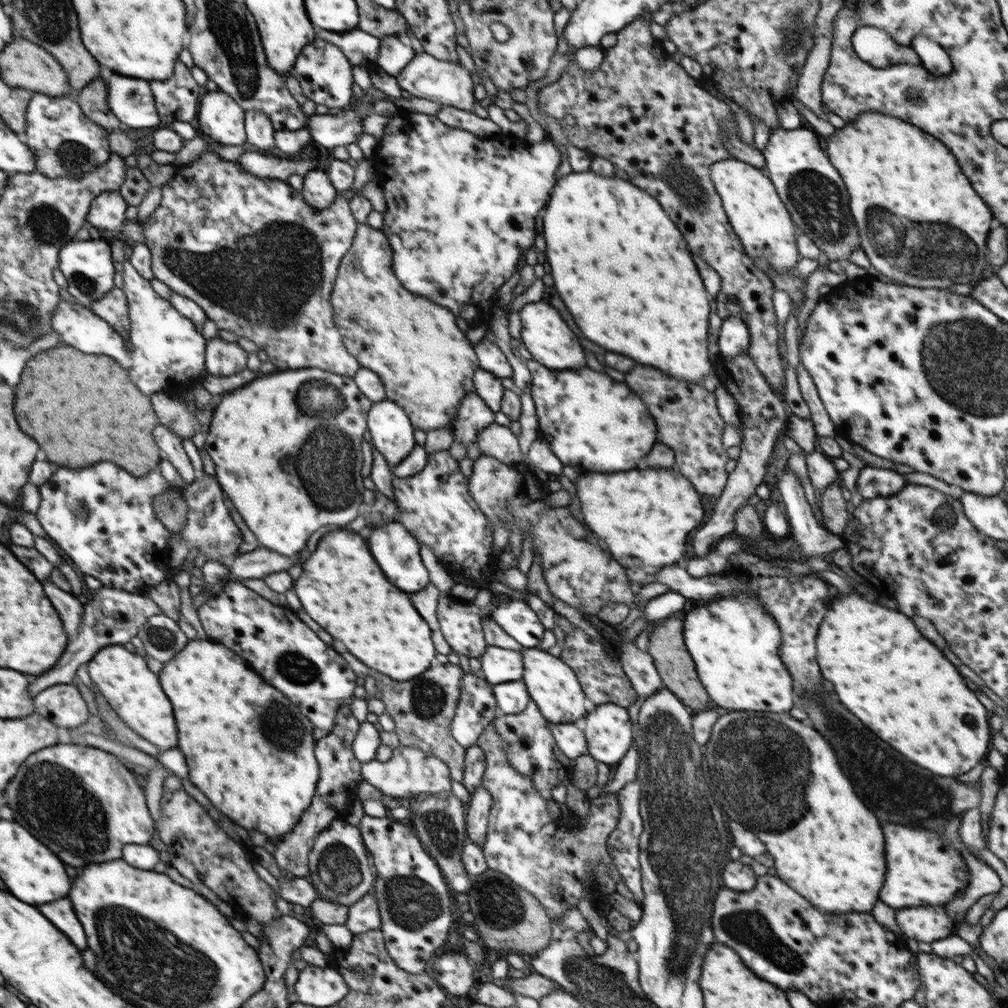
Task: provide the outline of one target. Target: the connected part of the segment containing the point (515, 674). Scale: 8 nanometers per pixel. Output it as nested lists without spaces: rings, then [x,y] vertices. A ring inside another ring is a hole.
[[[487,646],[480,660],[482,678],[488,681],[490,686],[504,681],[522,680],[524,661],[521,652],[517,650]]]

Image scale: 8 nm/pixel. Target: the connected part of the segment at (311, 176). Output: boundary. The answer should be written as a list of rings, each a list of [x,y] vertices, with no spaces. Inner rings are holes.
[[[311,170],[303,176],[303,180],[304,184],[300,191],[307,204],[318,210],[329,208],[332,205],[338,192],[330,182],[328,175],[326,176],[326,172]]]

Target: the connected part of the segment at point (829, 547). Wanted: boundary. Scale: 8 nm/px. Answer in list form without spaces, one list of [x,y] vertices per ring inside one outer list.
[[[791,468],[778,479],[786,505],[789,533],[804,556],[822,556],[846,546],[841,535],[831,533],[819,522],[806,498],[802,483]]]

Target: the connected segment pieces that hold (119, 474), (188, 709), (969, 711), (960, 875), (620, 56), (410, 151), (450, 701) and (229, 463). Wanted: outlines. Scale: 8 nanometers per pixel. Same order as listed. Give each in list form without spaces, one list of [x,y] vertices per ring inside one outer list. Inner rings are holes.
[[[100,462],[80,470],[58,468],[48,481],[39,486],[41,503],[36,515],[44,532],[60,546],[61,553],[82,575],[94,576],[103,587],[134,593],[140,591],[141,586],[161,583],[164,579],[161,564],[170,562],[168,554],[174,532],[170,532],[157,517],[153,502],[169,487],[171,484],[159,470],[136,477],[112,462]]]
[[[190,639],[184,648],[163,663],[159,680],[176,704],[180,720],[180,750],[190,768],[189,780],[198,786],[224,816],[248,831],[258,830],[280,839],[296,827],[315,795],[319,764],[312,735],[314,724],[276,688],[266,684],[237,652],[212,639]]]
[[[838,592],[831,596],[830,608],[816,636],[818,664],[824,678],[834,684],[842,704],[846,704],[854,716],[914,764],[920,764],[938,776],[952,778],[972,770],[980,758],[986,756],[990,746],[988,710],[968,688],[956,666],[952,666],[930,640],[922,638],[910,618],[862,596],[859,593],[840,595]]]
[[[884,824],[884,836],[886,836],[886,882],[880,892],[880,900],[888,906],[900,909],[910,906],[945,906],[953,902],[953,898],[965,890],[969,885],[971,874],[964,860],[962,851],[949,845],[942,836],[942,831],[927,831],[923,828],[908,828],[898,824]]]
[[[645,12],[619,30],[616,33],[617,43],[605,49],[604,60],[596,70],[583,71],[575,63],[575,53],[569,52],[568,68],[555,83],[538,90],[537,104],[548,116],[558,120],[570,144],[588,151],[593,157],[602,156],[610,160],[616,166],[614,176],[622,177],[643,188],[659,202],[665,212],[668,212],[668,216],[672,216],[672,222],[680,228],[691,252],[720,275],[721,289],[714,298],[720,318],[725,319],[730,314],[726,308],[729,299],[740,302],[742,309],[739,317],[746,324],[750,336],[748,355],[771,389],[783,397],[786,374],[781,355],[778,353],[780,332],[776,327],[778,319],[772,303],[775,287],[769,276],[760,272],[754,266],[752,258],[748,258],[743,242],[736,236],[726,218],[722,201],[709,175],[711,164],[732,158],[724,148],[721,126],[726,121],[736,119],[728,104],[710,95],[704,87],[700,87],[696,79],[682,68],[681,63],[675,63],[672,54],[664,51],[662,41],[650,33],[650,22],[652,15]]]
[[[407,112],[402,118],[398,118],[398,114],[390,118],[388,125],[383,130],[381,142],[377,149],[377,154],[382,160],[382,171],[388,177],[388,181],[381,185],[386,201],[386,211],[384,212],[384,227],[382,232],[392,247],[392,268],[394,276],[404,284],[404,288],[408,288],[414,294],[426,296],[428,300],[432,300],[434,304],[446,306],[450,308],[450,312],[454,312],[456,316],[464,316],[467,322],[476,321],[480,317],[480,312],[488,312],[491,305],[492,296],[500,290],[504,283],[514,276],[514,270],[518,268],[518,264],[522,258],[526,256],[526,252],[532,248],[534,238],[536,238],[537,216],[546,209],[547,203],[551,196],[550,190],[554,188],[557,180],[554,177],[558,166],[562,162],[562,155],[554,145],[552,140],[544,140],[536,142],[536,144],[528,145],[525,140],[512,138],[512,135],[502,136],[500,140],[492,139],[486,136],[476,136],[471,132],[461,128],[452,128],[444,124],[437,115],[420,114],[419,112]]]
[[[450,662],[434,663],[427,671],[408,681],[396,681],[374,672],[376,687],[382,693],[380,703],[386,705],[395,724],[395,733],[401,746],[418,748],[424,754],[436,756],[449,768],[451,780],[461,782],[463,777],[466,750],[452,737],[451,724],[460,699],[460,682],[465,672],[460,664]]]
[[[292,368],[278,371],[278,374],[272,372],[264,378],[255,378],[250,384],[223,394],[214,408],[203,449],[216,466],[215,476],[220,480],[220,486],[230,496],[236,510],[248,528],[256,534],[260,544],[278,554],[294,556],[306,546],[308,538],[318,528],[328,524],[344,526],[356,518],[364,492],[360,472],[363,461],[360,444],[373,402],[364,396],[352,377],[332,374],[321,368]]]

